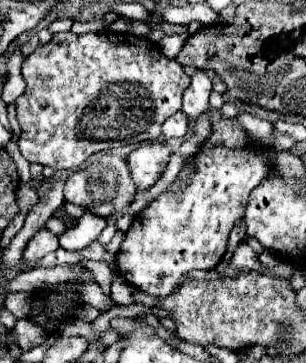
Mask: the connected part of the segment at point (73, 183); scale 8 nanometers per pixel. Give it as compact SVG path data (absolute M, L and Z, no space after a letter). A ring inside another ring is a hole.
M99 155L93 163L89 163L85 169L79 169L69 175L65 183L65 199L95 213L101 217L109 217L115 211L119 211L123 205L131 203L135 197L135 183L131 179L131 171L125 157L117 155Z

